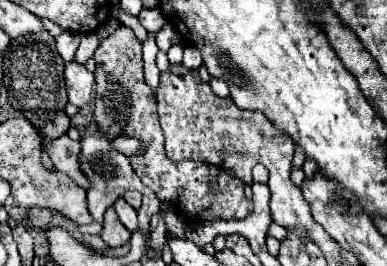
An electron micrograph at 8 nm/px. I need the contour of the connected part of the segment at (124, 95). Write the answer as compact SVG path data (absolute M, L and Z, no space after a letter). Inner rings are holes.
M119 25L113 33L109 33L95 51L96 80L95 117L99 129L109 137L115 139L117 135L131 135L143 141L143 155L131 159L135 173L141 177L143 185L155 191L155 195L167 203L173 203L175 209L181 209L185 215L195 219L243 219L251 215L253 203L243 193L245 183L237 177L229 177L221 173L219 181L219 195L215 195L209 187L209 171L205 163L185 161L173 163L165 157L163 151L163 131L159 127L157 117L157 103L153 99L151 89L143 79L143 61L141 61L141 43L135 33ZM252 207L252 209L249 209ZM219 209L229 209L229 217L221 217ZM239 209L239 211L235 211ZM237 213L237 215L235 215Z

